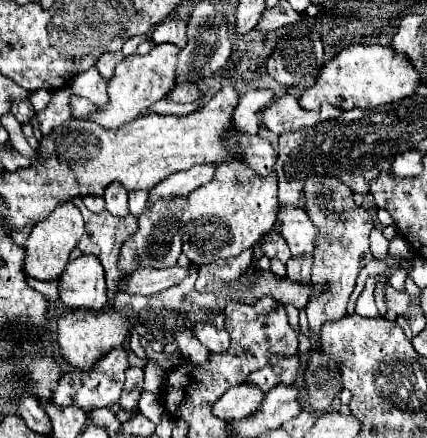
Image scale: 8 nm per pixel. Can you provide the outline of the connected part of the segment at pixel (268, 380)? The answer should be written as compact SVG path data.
M267 364L265 368L253 372L245 382L247 382L247 384L253 384L253 386L257 386L257 388L261 388L263 392L267 392L269 388L277 386L277 382L279 382L279 368Z

